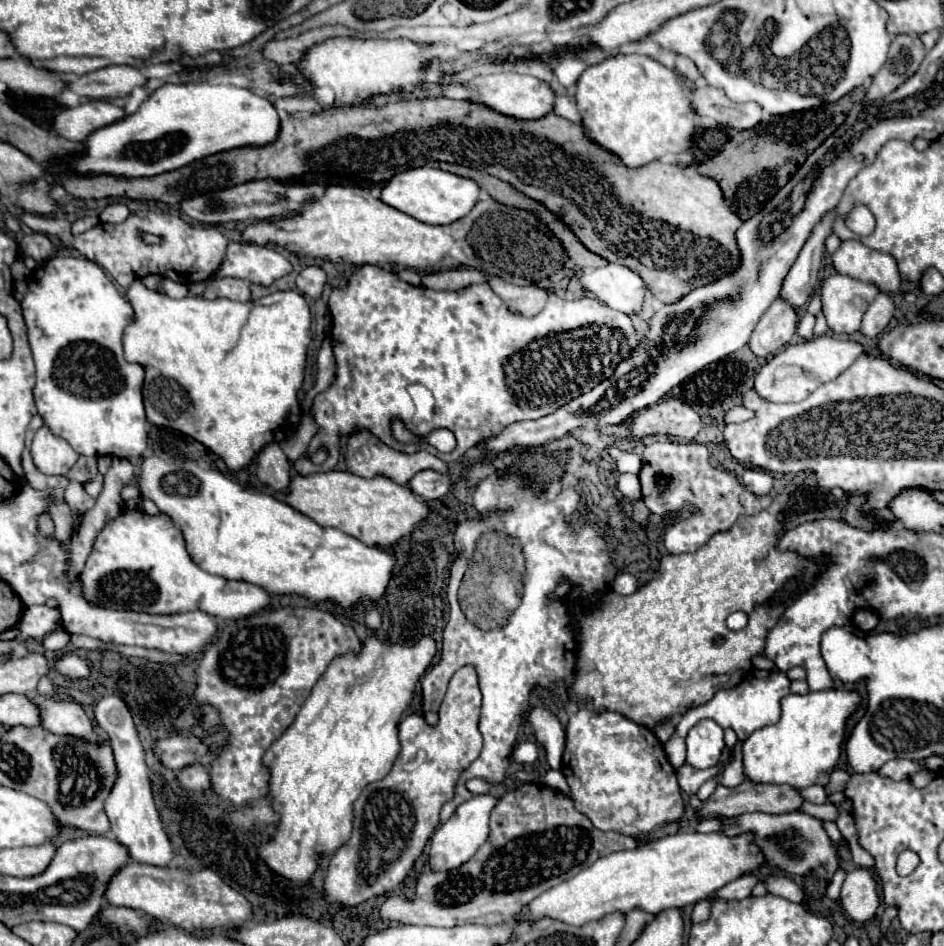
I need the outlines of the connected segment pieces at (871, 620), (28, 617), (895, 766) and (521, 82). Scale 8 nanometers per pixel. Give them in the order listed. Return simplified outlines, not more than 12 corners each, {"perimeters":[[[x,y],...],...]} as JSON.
{"perimeters":[[[869,608],[857,610],[853,624],[863,632],[875,630],[877,614]],[[29,606],[21,618],[21,640],[43,640],[61,626],[49,606]],[[891,760],[879,774],[893,780],[907,780],[921,766],[911,760]],[[519,72],[465,82],[505,116],[535,120],[555,106],[555,90]]]}

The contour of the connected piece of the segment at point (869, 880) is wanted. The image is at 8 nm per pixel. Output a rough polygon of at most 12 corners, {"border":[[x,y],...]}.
{"border":[[851,870],[841,908],[855,922],[873,920],[881,898],[873,872]]}

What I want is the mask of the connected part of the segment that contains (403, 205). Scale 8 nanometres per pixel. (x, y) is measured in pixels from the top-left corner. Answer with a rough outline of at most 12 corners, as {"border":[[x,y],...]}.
{"border":[[431,166],[393,176],[385,204],[451,224],[477,204],[477,182]]}

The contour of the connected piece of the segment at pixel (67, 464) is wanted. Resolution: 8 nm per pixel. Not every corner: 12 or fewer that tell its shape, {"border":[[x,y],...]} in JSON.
{"border":[[47,426],[35,432],[31,456],[43,474],[65,476],[79,458]]}

